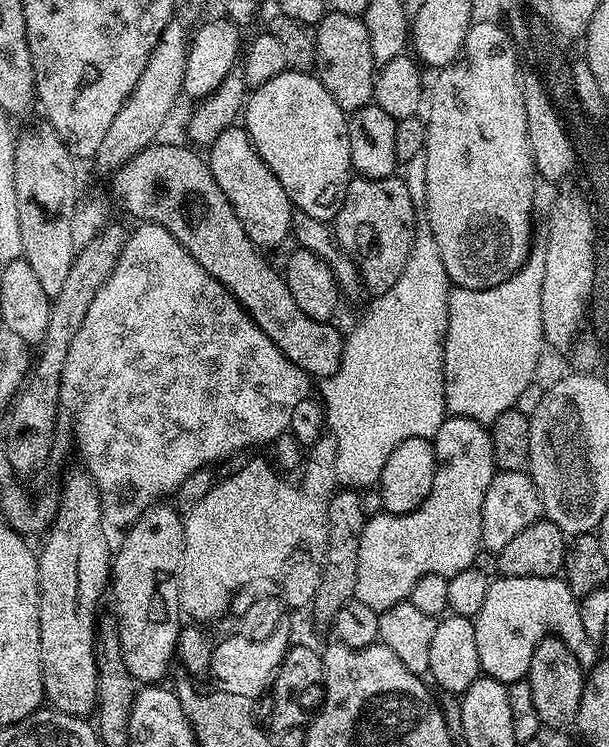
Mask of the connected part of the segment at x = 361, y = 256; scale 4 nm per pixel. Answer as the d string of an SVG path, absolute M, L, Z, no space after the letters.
M393 174L386 178L356 176L348 181L348 193L334 221L334 235L341 251L357 268L361 285L365 289L369 288L373 297L386 294L386 290L390 290L390 286L394 286L394 282L398 282L398 277L402 275L402 270L406 267L406 258L410 258L410 246L414 242L416 213L410 190L406 190L399 175Z

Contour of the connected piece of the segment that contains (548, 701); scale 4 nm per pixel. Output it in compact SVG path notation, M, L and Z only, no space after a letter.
M547 636L542 642L538 642L530 658L526 679L530 694L534 697L534 710L538 710L538 718L545 729L564 730L575 725L582 702L586 670L580 665L578 658L570 654L570 646L566 646L566 642L556 636Z

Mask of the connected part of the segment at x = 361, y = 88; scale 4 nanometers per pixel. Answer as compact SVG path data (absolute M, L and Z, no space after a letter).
M325 11L316 30L316 67L314 75L330 90L330 98L346 114L357 112L360 108L373 103L372 85L376 83L377 62L371 54L370 35L363 19L359 16Z

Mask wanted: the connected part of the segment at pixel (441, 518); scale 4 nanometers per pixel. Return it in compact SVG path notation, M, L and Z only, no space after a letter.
M449 415L434 437L436 445L436 473L430 494L413 512L394 514L382 511L364 521L358 546L358 582L355 599L366 602L370 610L385 612L390 606L403 604L414 590L414 584L426 574L453 576L473 567L476 555L482 551L482 502L486 490L498 471L494 462L491 431L485 425L465 416Z

